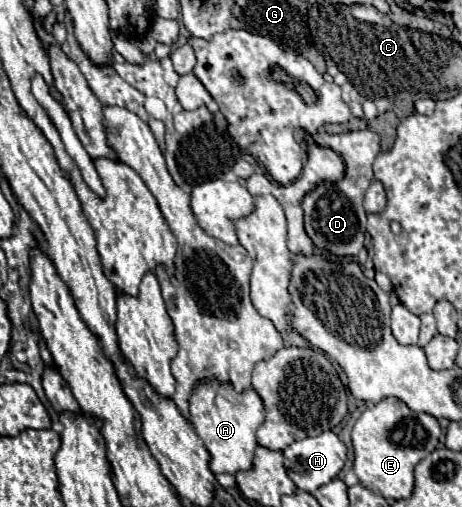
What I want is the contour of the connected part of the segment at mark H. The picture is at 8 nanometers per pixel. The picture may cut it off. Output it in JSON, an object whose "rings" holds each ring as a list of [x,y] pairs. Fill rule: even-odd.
{"rings":[[[324,431],[316,437],[294,441],[282,453],[284,453],[284,467],[290,479],[296,483],[298,489],[304,489],[304,491],[316,491],[318,487],[336,479],[336,475],[340,473],[346,461],[346,445],[332,431]]]}

